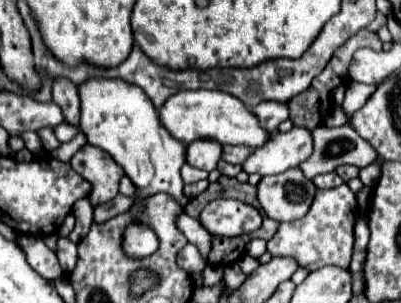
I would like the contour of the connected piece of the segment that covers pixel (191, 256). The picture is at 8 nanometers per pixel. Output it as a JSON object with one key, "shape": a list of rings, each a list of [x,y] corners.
{"shape":[[[188,243],[180,253],[178,253],[178,265],[186,269],[190,275],[200,273],[206,267],[206,259],[200,255],[198,247],[194,243]]]}

